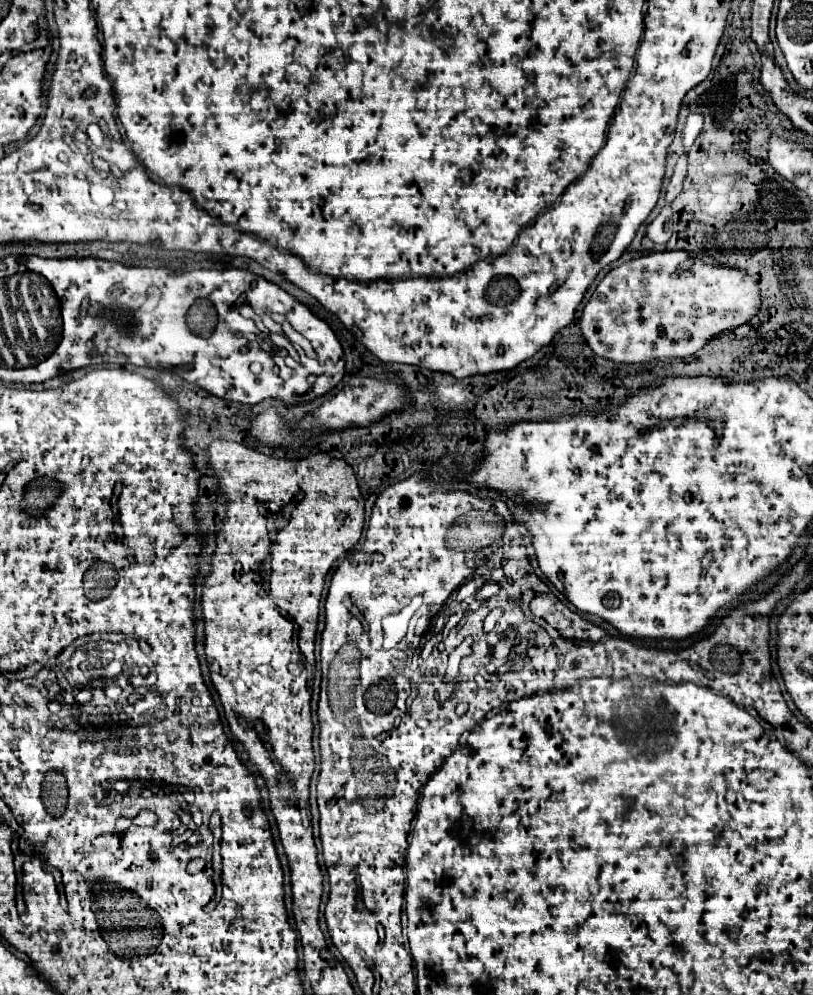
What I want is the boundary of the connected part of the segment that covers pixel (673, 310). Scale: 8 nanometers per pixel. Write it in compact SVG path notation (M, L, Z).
M663 251L613 267L585 305L579 327L591 351L613 363L667 361L691 357L707 343L707 339L747 323L759 307L761 297L757 283L745 273L729 267L707 265L701 259L687 257L683 251Z

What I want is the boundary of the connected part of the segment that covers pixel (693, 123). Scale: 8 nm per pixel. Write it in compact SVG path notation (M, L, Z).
M691 113L691 115L687 117L685 129L683 129L683 147L685 147L685 149L689 149L689 147L693 145L695 137L697 137L699 131L701 131L701 127L703 127L703 117L697 115L697 113Z

